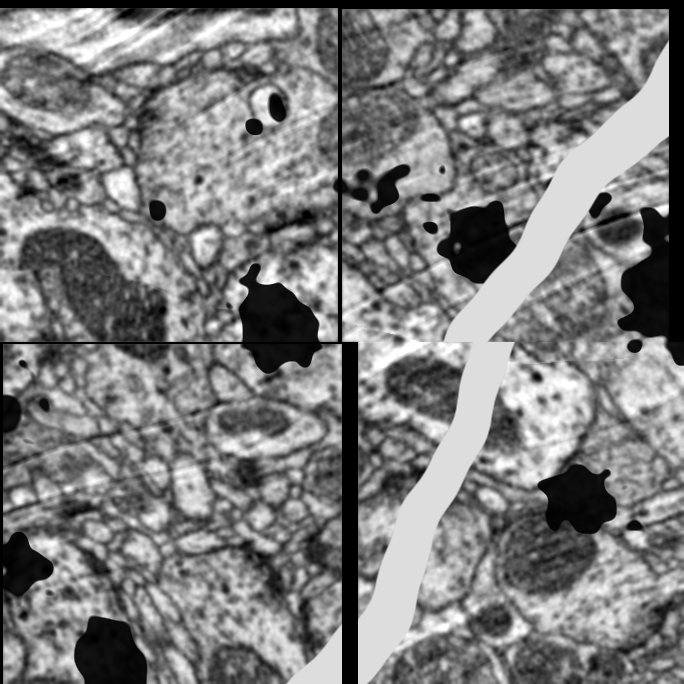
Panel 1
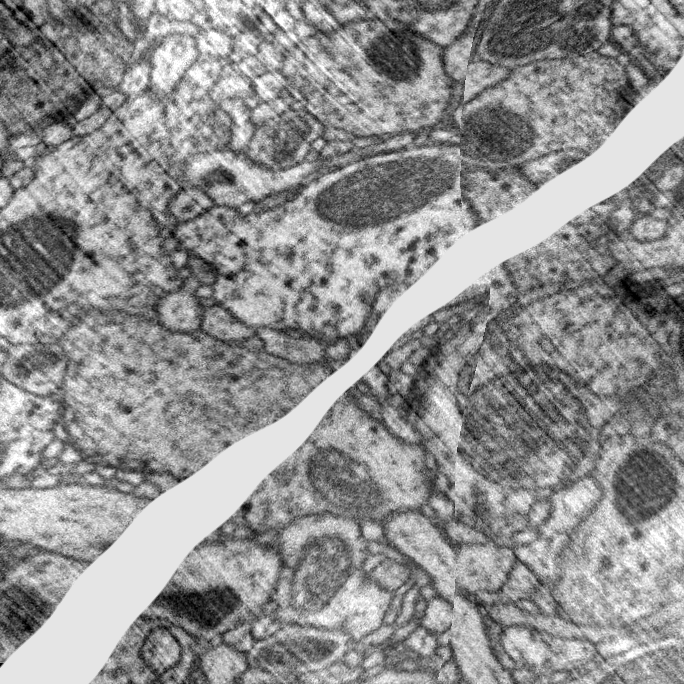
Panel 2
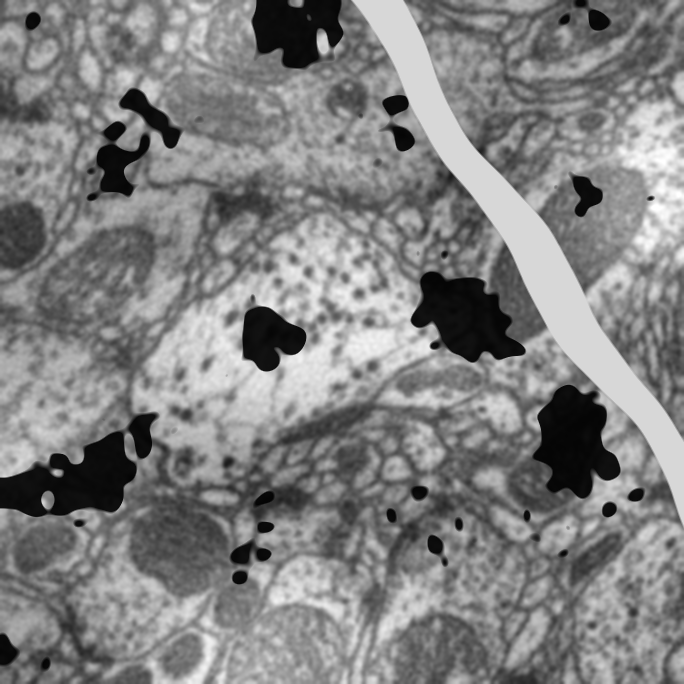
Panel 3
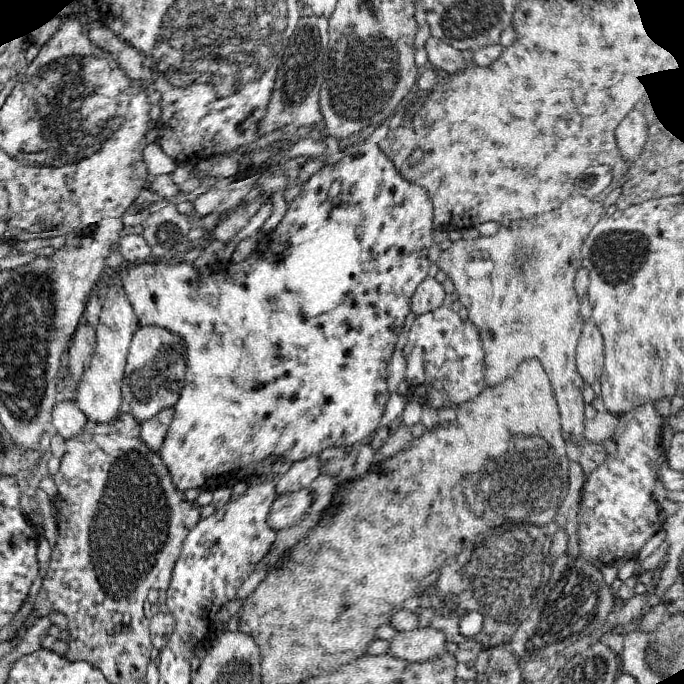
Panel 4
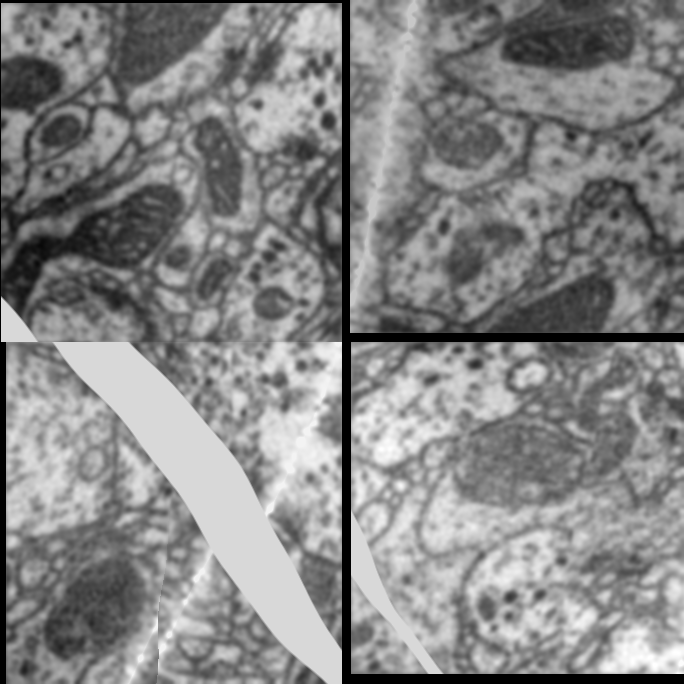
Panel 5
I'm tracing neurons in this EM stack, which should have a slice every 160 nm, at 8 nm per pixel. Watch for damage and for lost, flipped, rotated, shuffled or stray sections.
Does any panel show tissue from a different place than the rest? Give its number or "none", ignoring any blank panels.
none

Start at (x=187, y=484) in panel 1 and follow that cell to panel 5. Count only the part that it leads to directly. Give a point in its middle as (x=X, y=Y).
(x=104, y=142)

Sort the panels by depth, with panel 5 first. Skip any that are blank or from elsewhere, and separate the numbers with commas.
5, 4, 3, 1, 2

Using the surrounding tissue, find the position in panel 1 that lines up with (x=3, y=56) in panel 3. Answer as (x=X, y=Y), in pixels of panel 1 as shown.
(x=611, y=68)

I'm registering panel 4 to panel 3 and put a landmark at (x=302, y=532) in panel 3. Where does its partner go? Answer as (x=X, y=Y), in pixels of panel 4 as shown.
(x=261, y=159)

